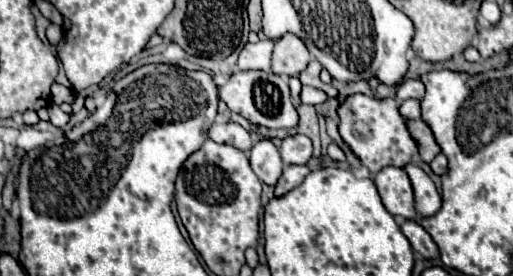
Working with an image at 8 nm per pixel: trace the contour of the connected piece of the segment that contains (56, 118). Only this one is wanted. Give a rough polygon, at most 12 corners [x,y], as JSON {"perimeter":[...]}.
{"perimeter":[[50,104],[50,122],[58,128],[66,126],[70,116],[58,104]]}

